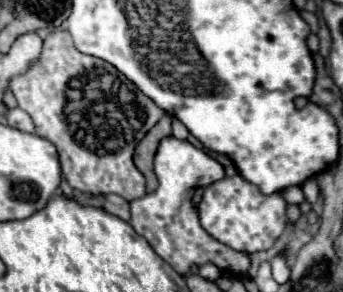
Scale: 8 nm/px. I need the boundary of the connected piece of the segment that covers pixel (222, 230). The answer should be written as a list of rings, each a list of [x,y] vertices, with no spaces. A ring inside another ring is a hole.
[[[236,174],[206,186],[202,202],[198,206],[198,218],[202,228],[212,238],[230,246],[232,250],[252,254],[272,248],[274,242],[282,236],[282,232],[288,226],[286,206],[288,204],[282,198],[282,192],[266,196],[260,192],[258,186],[246,182],[240,174]]]

